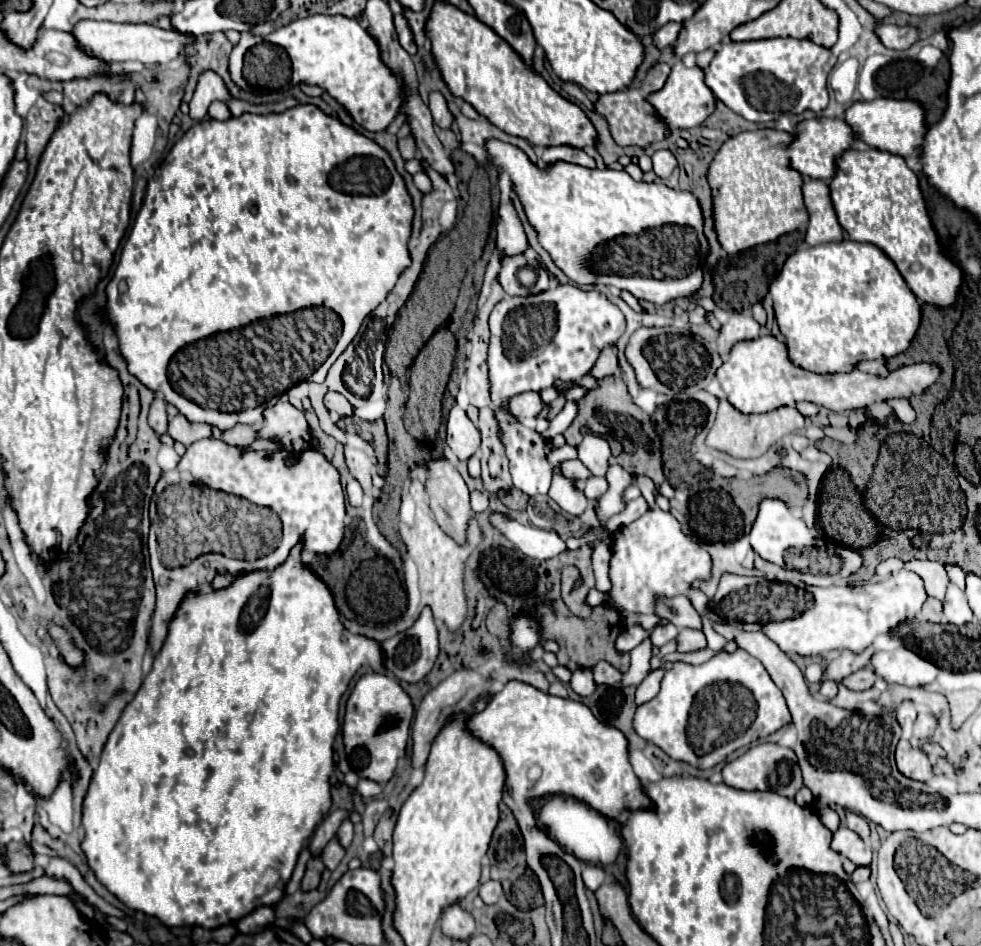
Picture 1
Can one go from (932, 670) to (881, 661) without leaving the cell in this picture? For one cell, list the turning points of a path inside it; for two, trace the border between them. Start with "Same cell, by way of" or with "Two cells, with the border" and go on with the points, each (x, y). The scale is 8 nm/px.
Same cell, by way of (905, 668)

